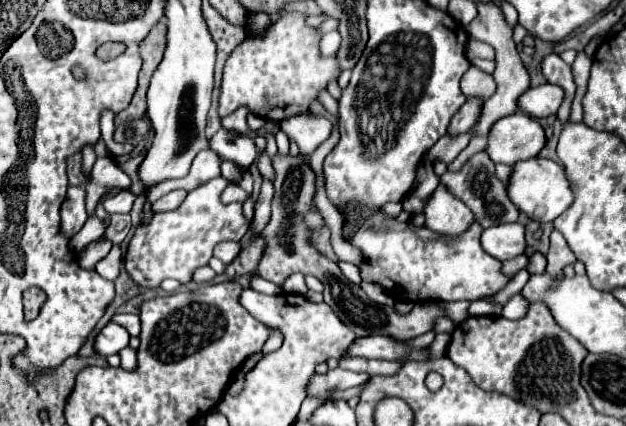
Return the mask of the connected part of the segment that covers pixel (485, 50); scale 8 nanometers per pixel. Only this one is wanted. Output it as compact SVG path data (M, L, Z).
M469 39L466 46L466 56L468 60L472 60L473 58L483 58L486 60L494 60L495 51L488 44L479 42L474 39Z

